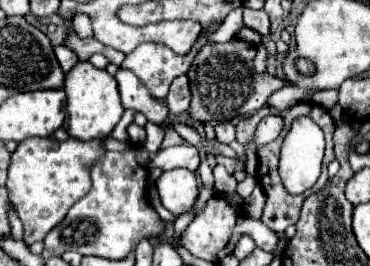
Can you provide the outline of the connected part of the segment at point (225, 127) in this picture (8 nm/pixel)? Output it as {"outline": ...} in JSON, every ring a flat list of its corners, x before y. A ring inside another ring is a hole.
{"outline":[[219,122,215,124,215,134,221,144,231,144,235,140,235,126,229,122]]}

